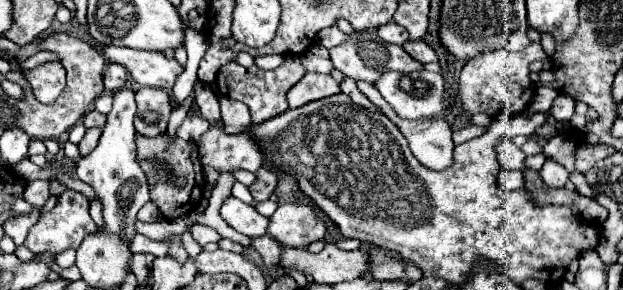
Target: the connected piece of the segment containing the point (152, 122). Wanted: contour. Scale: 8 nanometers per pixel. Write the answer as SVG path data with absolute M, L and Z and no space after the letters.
M140 88L136 92L136 104L138 104L138 112L136 112L136 120L134 120L136 132L142 136L148 136L148 138L166 134L168 118L174 110L172 98L168 96L168 92L160 92L160 88L158 90Z

